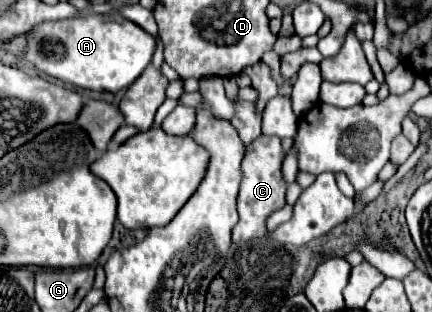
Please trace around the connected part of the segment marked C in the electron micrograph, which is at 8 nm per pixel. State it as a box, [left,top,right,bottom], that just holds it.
[232,136,286,240]

